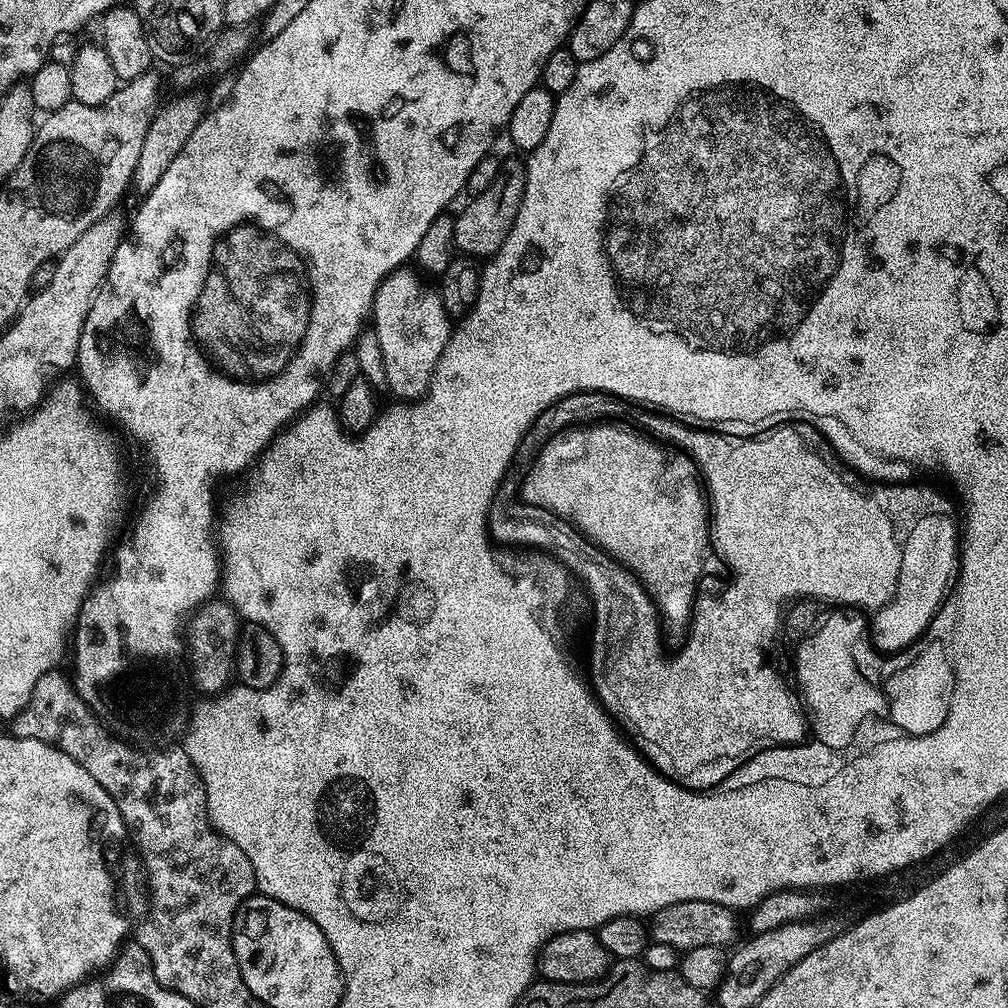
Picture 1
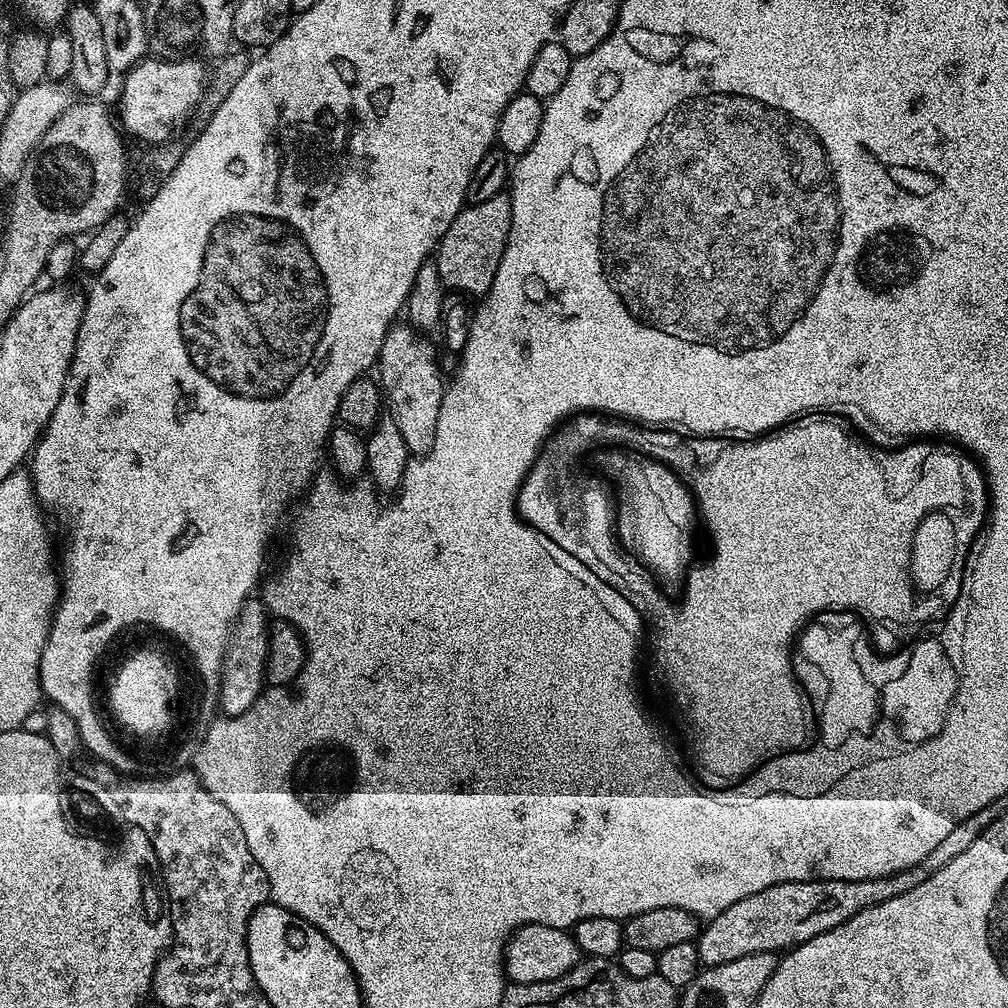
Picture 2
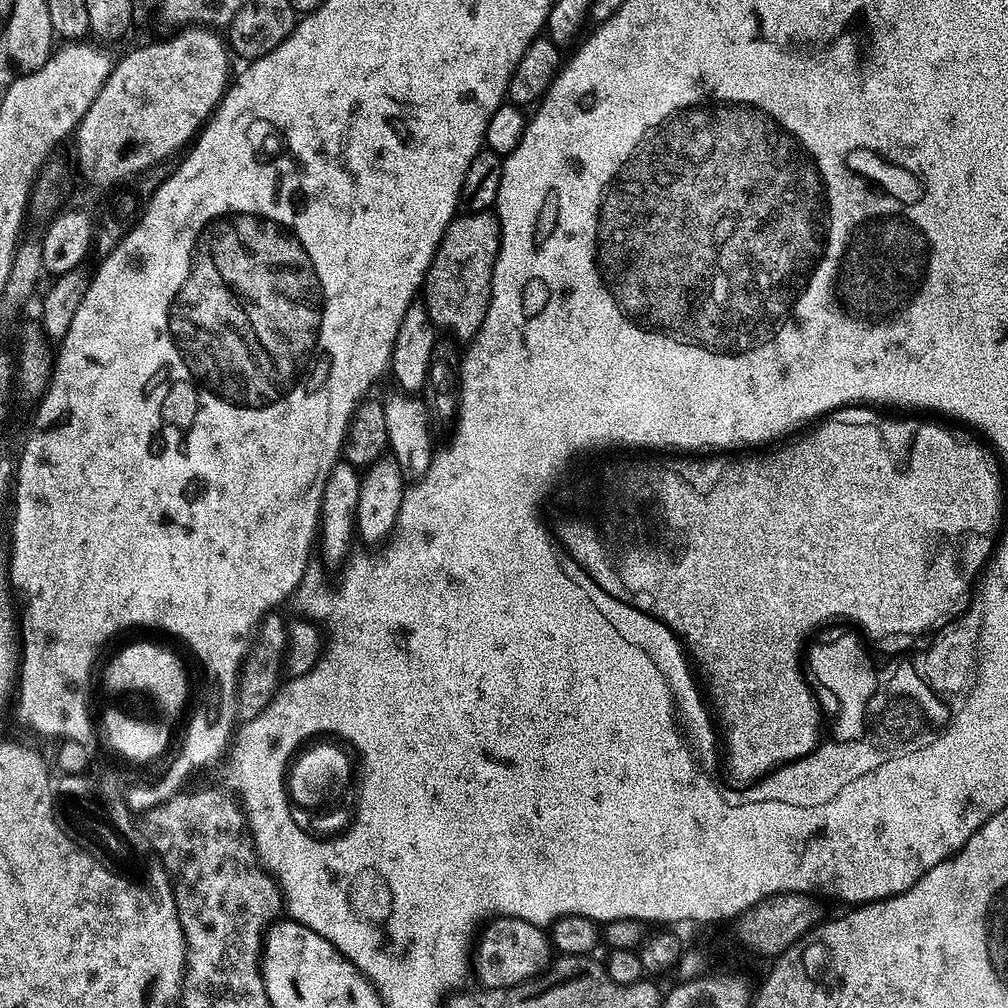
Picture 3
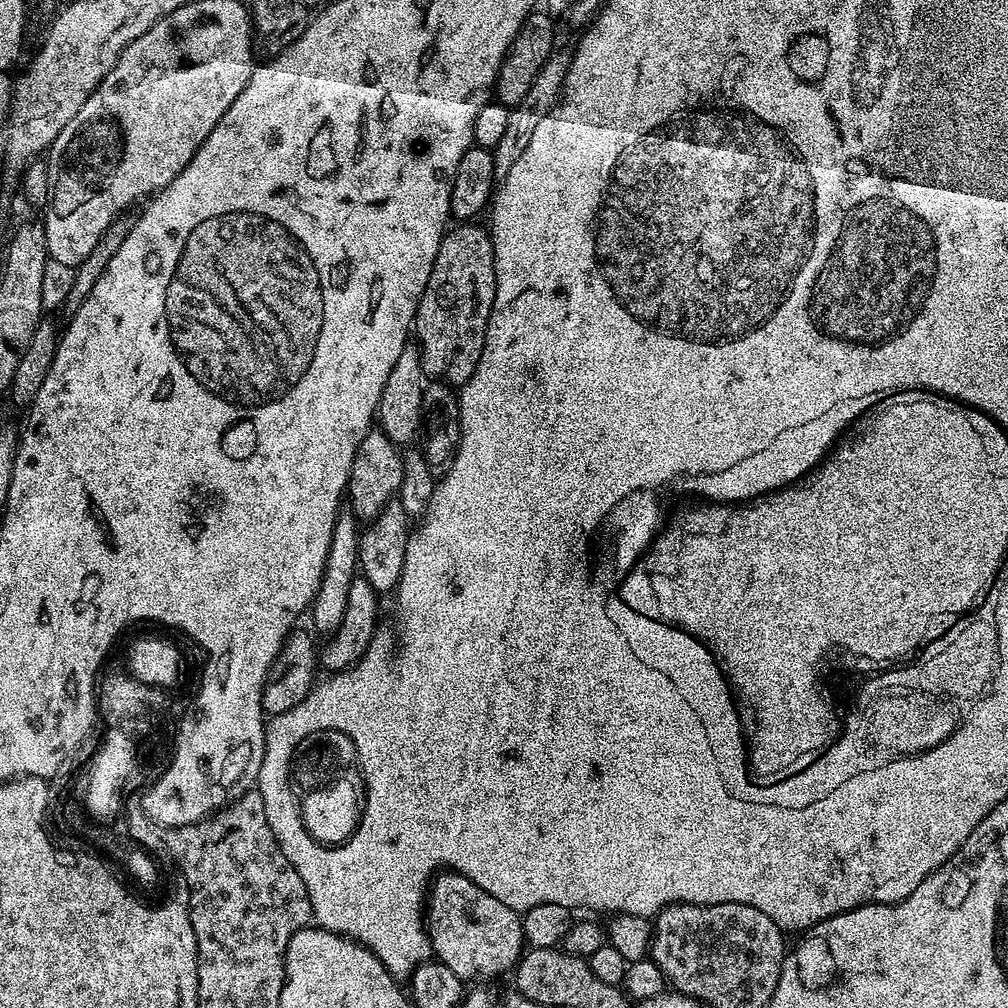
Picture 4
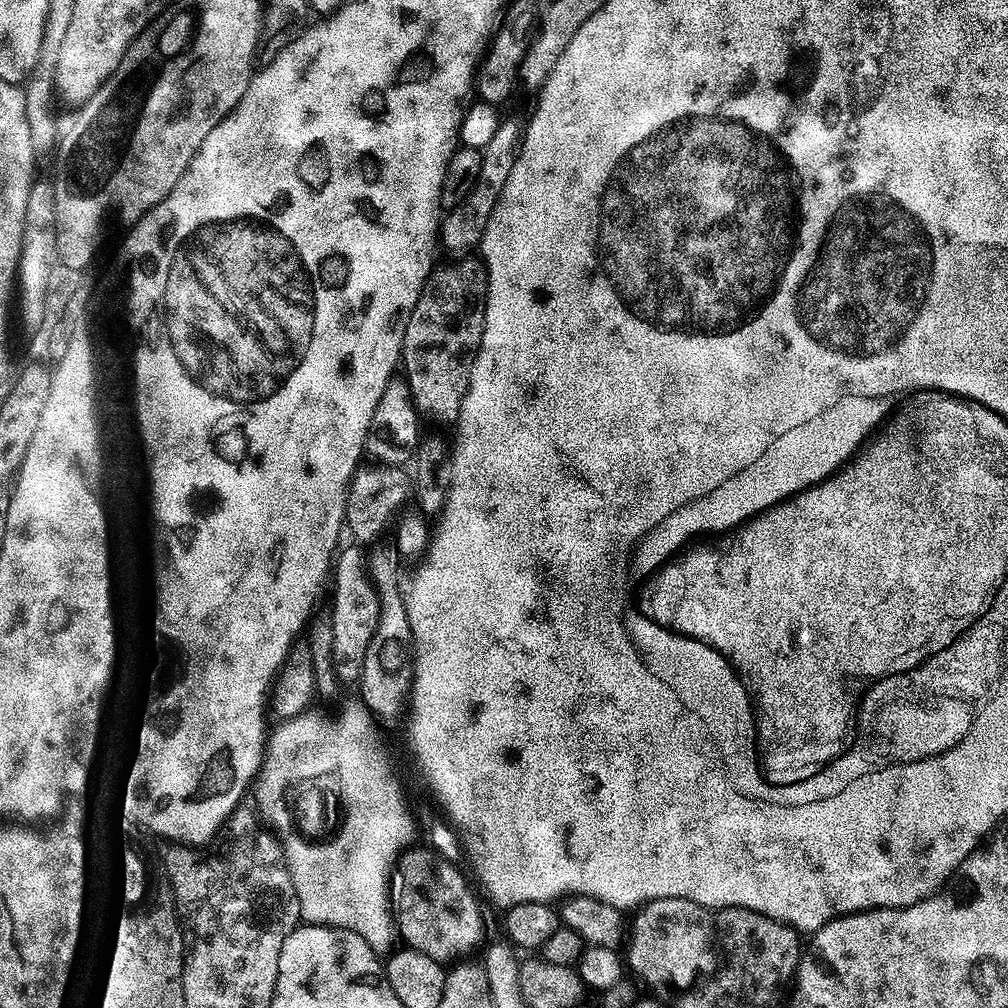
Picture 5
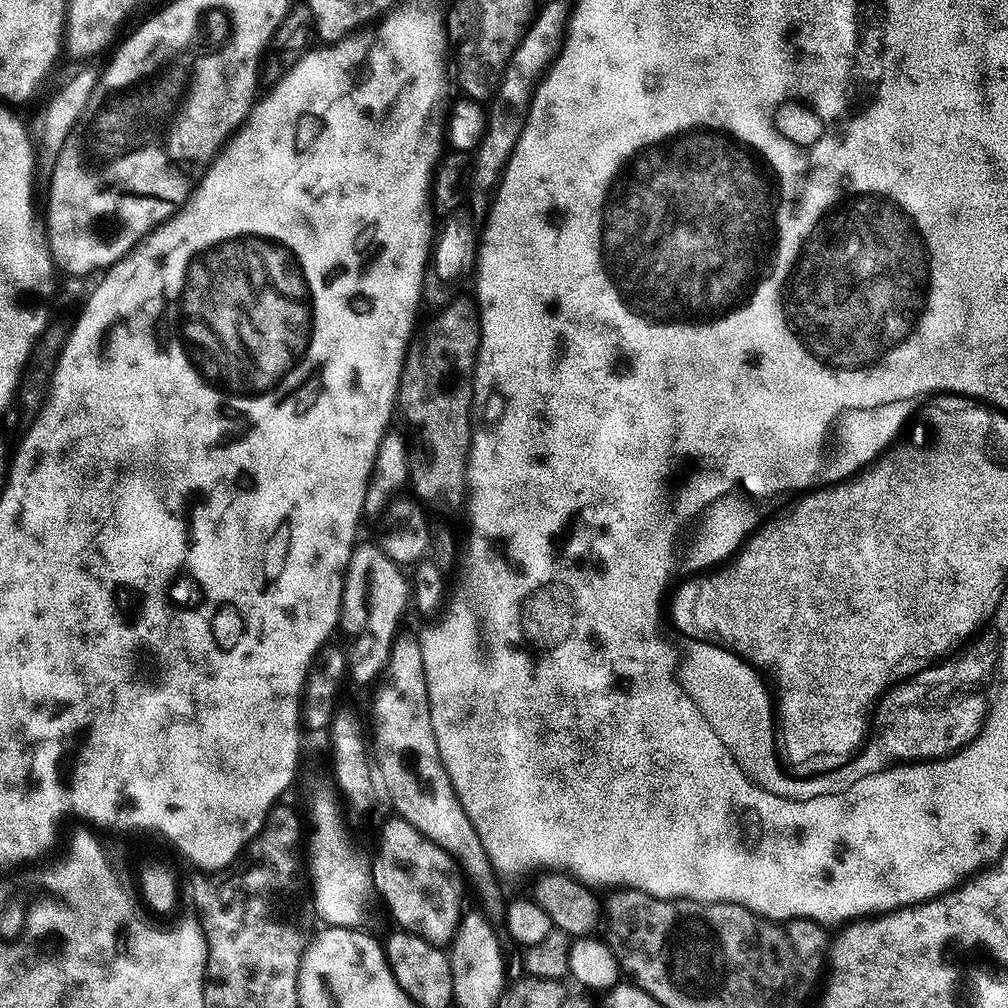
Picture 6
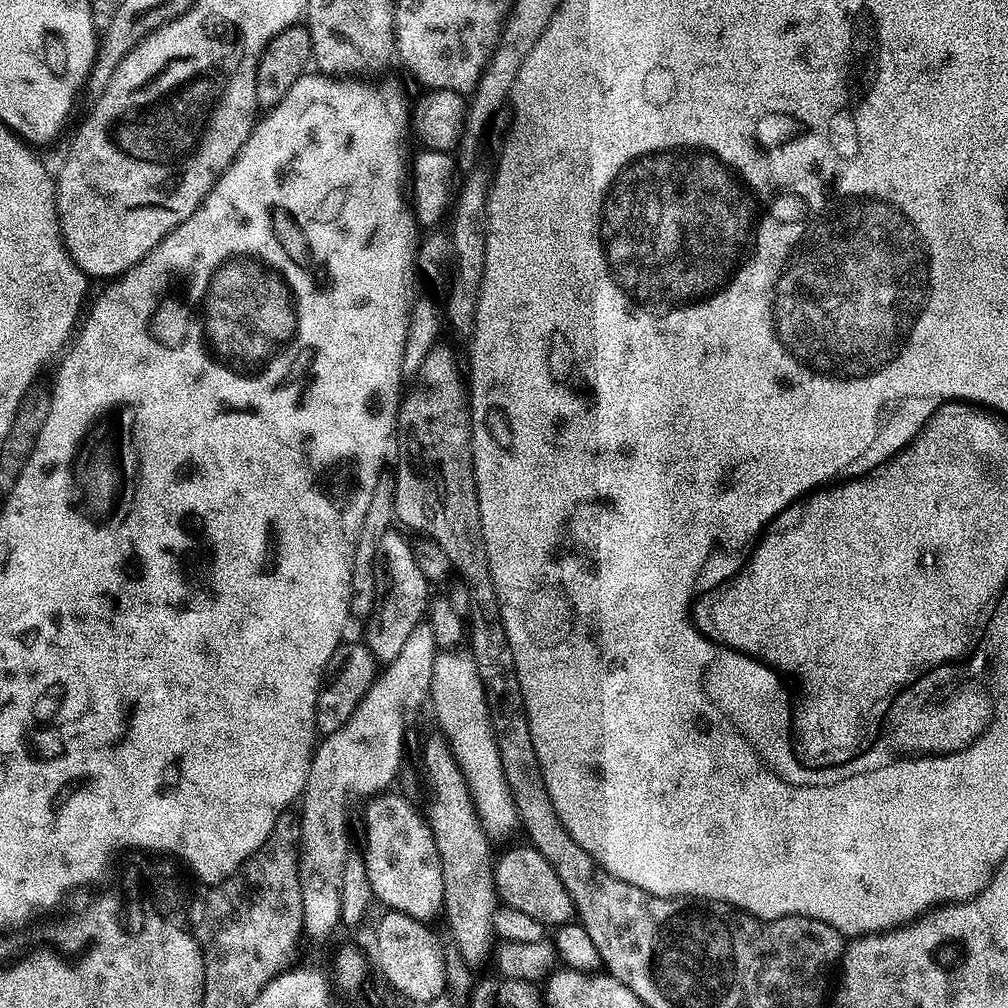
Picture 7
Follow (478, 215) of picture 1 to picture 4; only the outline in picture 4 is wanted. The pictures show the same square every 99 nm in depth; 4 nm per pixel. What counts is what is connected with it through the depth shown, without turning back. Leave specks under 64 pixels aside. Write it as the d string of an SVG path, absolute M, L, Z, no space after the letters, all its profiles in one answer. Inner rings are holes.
M464 222L451 230L445 231L444 238L438 246L438 254L434 258L434 266L430 270L430 278L426 282L426 290L420 299L420 305L416 311L414 321L414 340L420 349L420 365L424 368L425 377L431 378L436 382L443 382L449 386L463 386L467 384L469 378L474 374L478 362L482 358L484 349L484 335L488 329L488 319L494 306L494 294L496 293L496 267L494 266L494 246L492 245L492 234L487 227L479 228L476 222Z

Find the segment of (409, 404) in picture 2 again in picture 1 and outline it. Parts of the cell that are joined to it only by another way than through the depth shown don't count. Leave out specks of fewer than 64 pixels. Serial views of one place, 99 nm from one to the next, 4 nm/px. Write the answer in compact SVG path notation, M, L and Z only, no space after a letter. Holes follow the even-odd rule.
M397 270L380 285L376 303L372 305L371 323L382 346L382 358L386 361L387 391L401 396L401 401L416 402L427 397L432 385L432 372L442 358L448 337L454 328L442 306L439 295L424 292L421 277L415 271Z

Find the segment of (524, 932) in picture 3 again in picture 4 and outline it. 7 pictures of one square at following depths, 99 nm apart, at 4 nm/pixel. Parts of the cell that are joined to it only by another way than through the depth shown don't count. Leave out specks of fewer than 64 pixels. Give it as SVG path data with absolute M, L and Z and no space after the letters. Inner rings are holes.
M444 870L433 879L426 897L426 927L435 959L465 982L511 973L526 951L521 913L474 886L460 872Z

